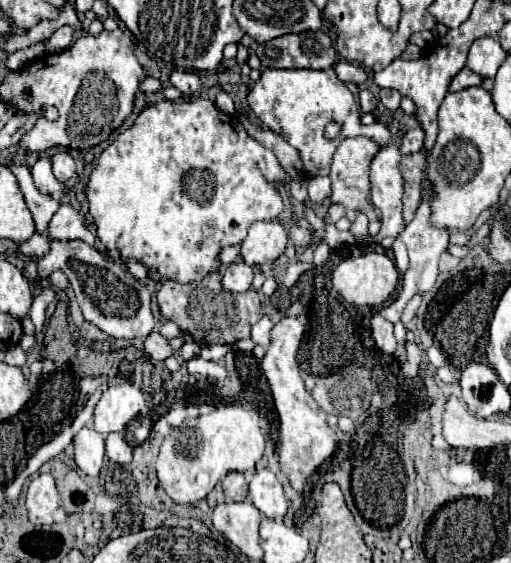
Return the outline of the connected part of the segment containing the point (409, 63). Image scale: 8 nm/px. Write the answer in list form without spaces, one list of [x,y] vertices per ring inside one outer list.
[[[471,16],[469,20],[465,20],[457,30],[449,30],[445,36],[435,38],[435,42],[431,44],[433,48],[427,50],[425,56],[417,58],[417,60],[399,60],[395,58],[385,70],[375,74],[375,84],[379,84],[381,88],[395,88],[401,92],[401,96],[409,96],[415,106],[417,106],[417,120],[425,132],[425,152],[427,156],[431,154],[431,148],[435,144],[437,138],[437,110],[439,104],[443,102],[449,82],[451,78],[465,66],[467,60],[467,52],[469,46],[475,38],[471,38]]]

